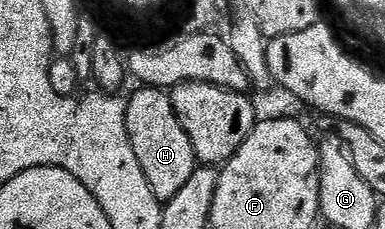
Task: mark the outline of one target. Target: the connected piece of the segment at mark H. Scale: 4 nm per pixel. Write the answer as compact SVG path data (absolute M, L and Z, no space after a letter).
M152 87L138 90L133 98L130 96L125 102L127 135L131 139L131 147L135 147L139 167L143 167L143 175L147 175L147 183L151 183L151 191L155 191L155 199L164 203L175 199L176 193L198 169L199 162L191 147L191 139L187 139L187 131L183 131L183 123L179 123L175 115L169 93Z

